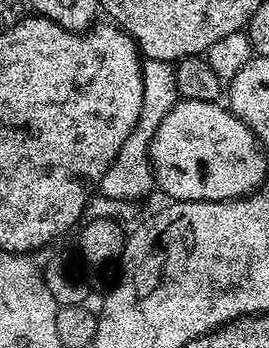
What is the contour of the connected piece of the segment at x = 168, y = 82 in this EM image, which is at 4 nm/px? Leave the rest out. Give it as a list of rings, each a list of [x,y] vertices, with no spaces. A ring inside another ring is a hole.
[[[146,59],[141,68],[141,116],[137,116],[137,124],[133,128],[129,140],[125,140],[125,144],[121,144],[121,152],[117,152],[113,164],[105,172],[105,176],[101,176],[97,187],[100,195],[103,193],[111,202],[139,202],[142,198],[149,197],[151,190],[156,189],[155,173],[151,167],[151,141],[161,120],[165,120],[165,116],[169,116],[169,112],[174,108],[176,102],[180,101],[180,98],[175,79],[175,66],[161,60]]]

